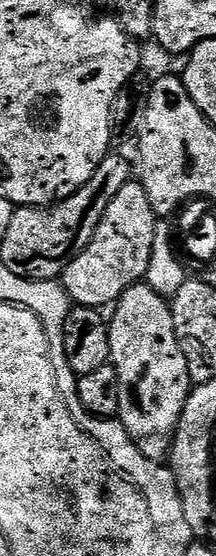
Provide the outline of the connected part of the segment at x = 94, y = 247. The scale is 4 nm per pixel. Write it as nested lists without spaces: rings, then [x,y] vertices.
[[[132,178],[128,184],[109,202],[101,226],[93,234],[89,246],[69,262],[63,271],[61,283],[67,292],[67,299],[80,308],[106,309],[114,305],[134,284],[146,281],[149,258],[153,254],[153,234],[157,217],[145,194],[142,183]]]

